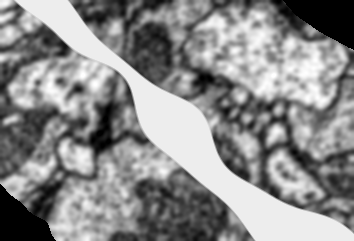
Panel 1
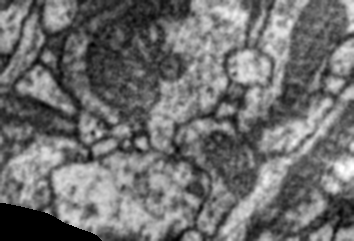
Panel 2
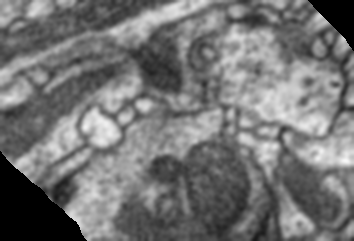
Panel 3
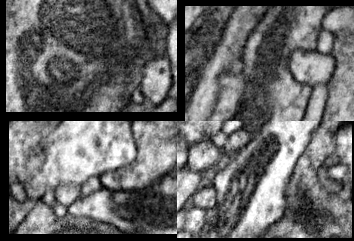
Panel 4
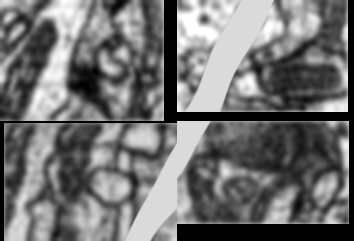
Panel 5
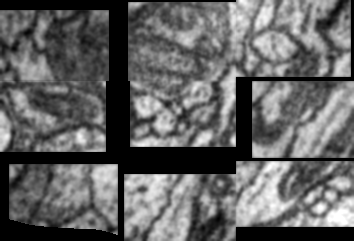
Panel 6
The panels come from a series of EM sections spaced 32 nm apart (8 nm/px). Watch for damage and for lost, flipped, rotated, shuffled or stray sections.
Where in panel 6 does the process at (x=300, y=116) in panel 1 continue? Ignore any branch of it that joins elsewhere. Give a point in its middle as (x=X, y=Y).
(x=68, y=192)

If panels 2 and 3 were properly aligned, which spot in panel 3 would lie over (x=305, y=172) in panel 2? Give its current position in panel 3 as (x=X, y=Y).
(x=103, y=12)

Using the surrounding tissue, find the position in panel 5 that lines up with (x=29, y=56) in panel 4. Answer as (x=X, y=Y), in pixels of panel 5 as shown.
(x=206, y=178)

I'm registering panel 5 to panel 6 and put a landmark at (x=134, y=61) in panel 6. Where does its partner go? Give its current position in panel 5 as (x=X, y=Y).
(x=270, y=136)

